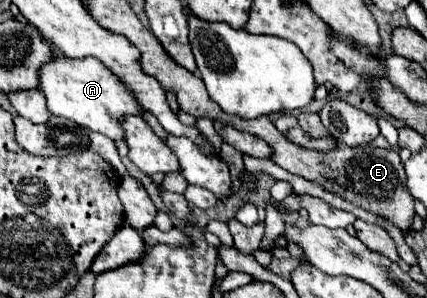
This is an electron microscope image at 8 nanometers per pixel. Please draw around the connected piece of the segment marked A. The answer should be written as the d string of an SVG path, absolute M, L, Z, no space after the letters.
M54 53L50 61L46 61L38 71L40 85L38 89L46 97L46 107L50 113L66 117L86 129L98 131L110 139L122 139L124 133L120 129L120 119L124 115L142 115L142 107L130 97L130 91L118 81L118 77L108 71L104 63L94 57L70 59Z

